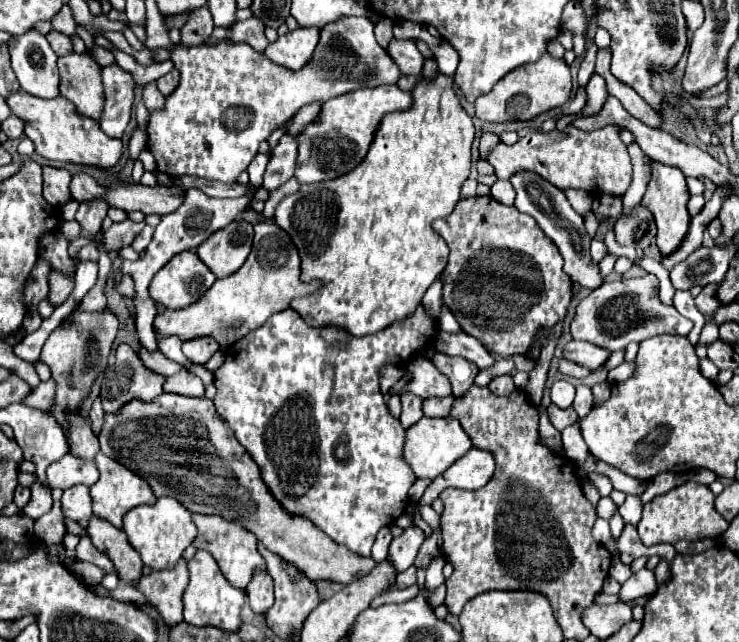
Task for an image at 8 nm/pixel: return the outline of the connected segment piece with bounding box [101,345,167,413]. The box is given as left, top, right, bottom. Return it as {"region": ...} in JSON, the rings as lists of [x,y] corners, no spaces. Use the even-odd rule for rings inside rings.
{"region":[[[119,345],[117,363],[113,371],[105,373],[101,385],[103,409],[105,413],[117,411],[131,399],[149,401],[163,393],[163,383],[167,377],[147,369],[139,355],[129,345]]]}

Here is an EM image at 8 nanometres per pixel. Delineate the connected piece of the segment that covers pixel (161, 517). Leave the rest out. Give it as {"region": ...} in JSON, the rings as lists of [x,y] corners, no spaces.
{"region":[[[161,497],[153,507],[139,505],[131,509],[123,517],[123,531],[127,533],[131,547],[141,555],[143,563],[149,565],[153,571],[175,567],[183,551],[193,543],[197,535],[197,527],[191,519],[191,513],[183,505],[179,505],[177,499],[171,499],[171,497]]]}

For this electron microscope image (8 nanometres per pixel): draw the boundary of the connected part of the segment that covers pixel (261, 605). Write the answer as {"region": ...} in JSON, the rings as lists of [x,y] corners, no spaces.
{"region":[[[265,569],[255,571],[251,583],[247,585],[249,603],[253,611],[267,611],[269,609],[269,597],[273,597],[273,579]]]}

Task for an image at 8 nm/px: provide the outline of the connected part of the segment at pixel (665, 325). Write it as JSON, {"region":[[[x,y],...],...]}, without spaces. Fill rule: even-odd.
{"region":[[[653,273],[645,277],[621,279],[615,283],[603,283],[591,295],[587,295],[575,311],[571,321],[571,337],[595,343],[607,351],[621,351],[631,341],[645,341],[655,335],[689,335],[693,323],[691,319],[679,315],[673,305],[665,305],[659,299],[659,281]]]}

